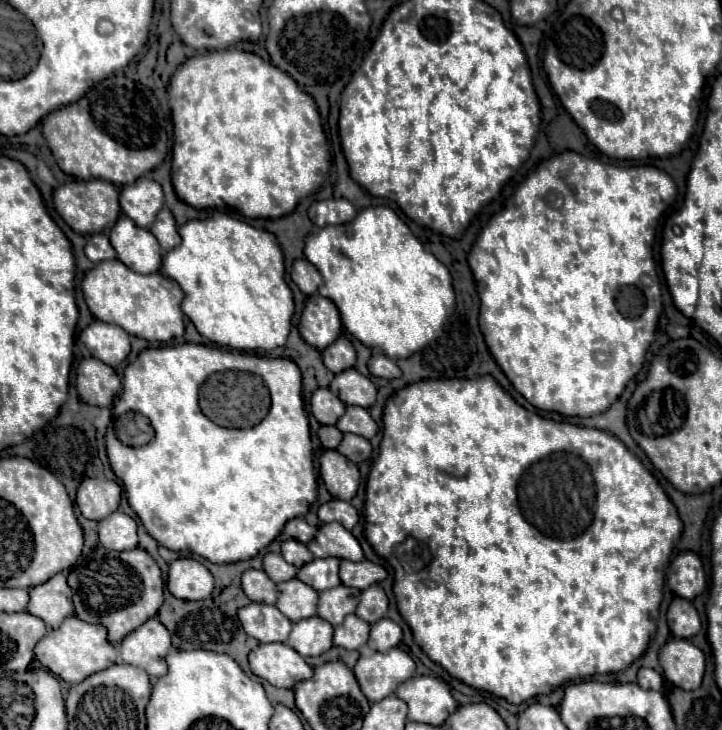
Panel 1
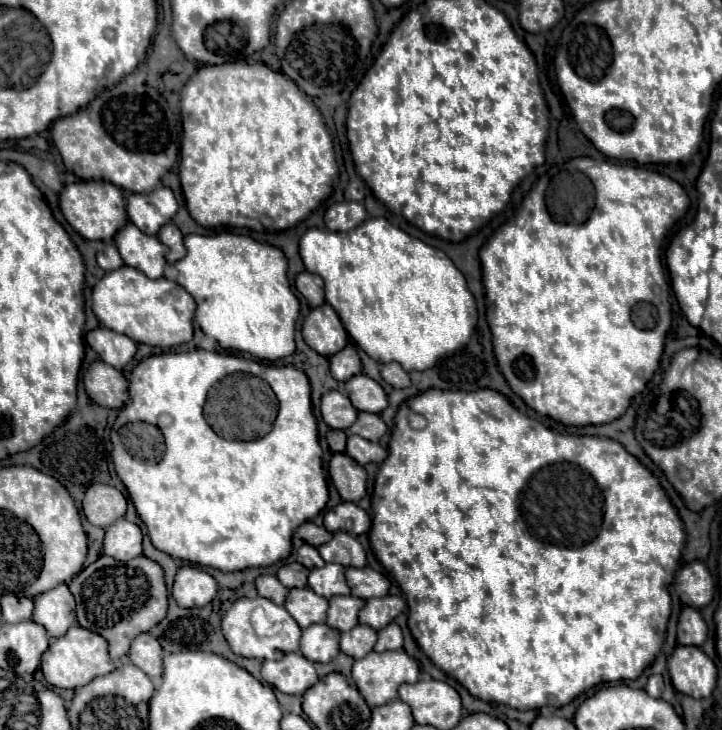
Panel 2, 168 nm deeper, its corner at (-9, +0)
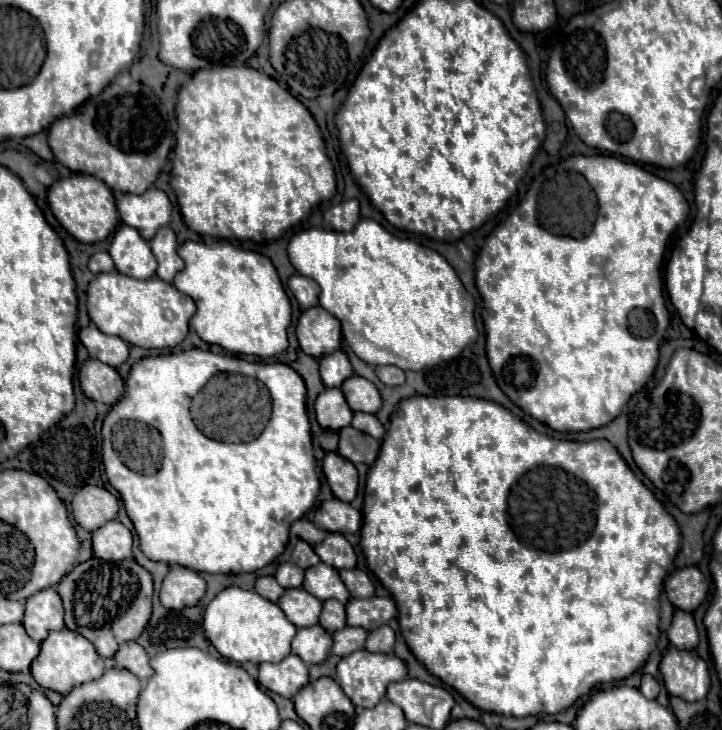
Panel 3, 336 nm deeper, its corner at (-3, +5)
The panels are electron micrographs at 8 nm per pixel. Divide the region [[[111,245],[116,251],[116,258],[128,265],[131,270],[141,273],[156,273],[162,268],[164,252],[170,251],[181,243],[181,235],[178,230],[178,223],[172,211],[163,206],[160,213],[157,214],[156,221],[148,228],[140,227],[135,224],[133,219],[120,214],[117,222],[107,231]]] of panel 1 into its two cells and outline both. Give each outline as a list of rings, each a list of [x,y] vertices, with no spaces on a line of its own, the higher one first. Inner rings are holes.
[[[163,206],[160,213],[157,214],[156,221],[148,227],[149,231],[155,235],[159,245],[164,252],[170,251],[181,243],[181,235],[178,230],[178,223],[172,211]]]
[[[120,214],[107,234],[117,260],[128,265],[131,270],[141,274],[161,270],[164,250],[148,228],[140,227],[133,219]]]

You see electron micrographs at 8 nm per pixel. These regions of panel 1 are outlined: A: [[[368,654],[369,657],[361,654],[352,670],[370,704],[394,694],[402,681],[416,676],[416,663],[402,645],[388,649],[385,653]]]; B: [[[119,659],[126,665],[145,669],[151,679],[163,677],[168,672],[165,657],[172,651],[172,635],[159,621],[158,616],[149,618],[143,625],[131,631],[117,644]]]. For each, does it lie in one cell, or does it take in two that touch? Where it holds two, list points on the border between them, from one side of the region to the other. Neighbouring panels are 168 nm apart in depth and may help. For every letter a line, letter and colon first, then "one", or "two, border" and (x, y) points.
A: one
B: one

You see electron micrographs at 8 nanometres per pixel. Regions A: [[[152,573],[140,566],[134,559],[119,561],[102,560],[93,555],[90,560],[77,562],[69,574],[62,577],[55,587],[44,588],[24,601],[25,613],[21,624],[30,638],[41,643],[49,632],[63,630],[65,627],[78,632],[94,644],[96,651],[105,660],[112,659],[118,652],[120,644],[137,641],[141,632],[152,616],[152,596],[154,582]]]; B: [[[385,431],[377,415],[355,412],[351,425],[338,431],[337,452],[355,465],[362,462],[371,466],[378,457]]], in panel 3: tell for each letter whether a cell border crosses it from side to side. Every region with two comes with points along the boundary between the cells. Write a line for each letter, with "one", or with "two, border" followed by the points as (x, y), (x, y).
A: two, border (56, 586), (56, 590), (62, 600), (65, 626)
B: two, border (351, 425), (366, 433), (380, 441)

